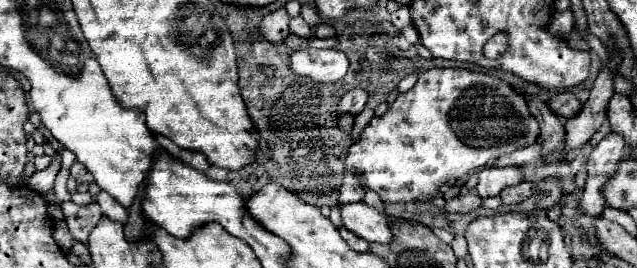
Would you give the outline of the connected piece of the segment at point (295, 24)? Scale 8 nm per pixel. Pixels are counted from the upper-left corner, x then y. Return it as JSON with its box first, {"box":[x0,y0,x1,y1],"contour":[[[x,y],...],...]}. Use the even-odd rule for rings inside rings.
{"box":[289,16,313,38],"contour":[[[303,16],[291,18],[289,28],[291,28],[291,32],[293,32],[295,36],[299,36],[299,38],[311,38],[311,36],[313,36],[313,28],[307,26],[307,22],[303,20]]]}

